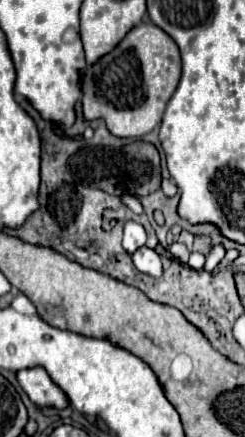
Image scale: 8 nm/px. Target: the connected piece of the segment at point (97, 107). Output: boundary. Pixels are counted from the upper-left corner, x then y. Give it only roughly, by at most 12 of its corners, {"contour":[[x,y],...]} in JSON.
{"contour":[[141,23],[83,73],[83,117],[151,133],[181,79],[175,41]]}

